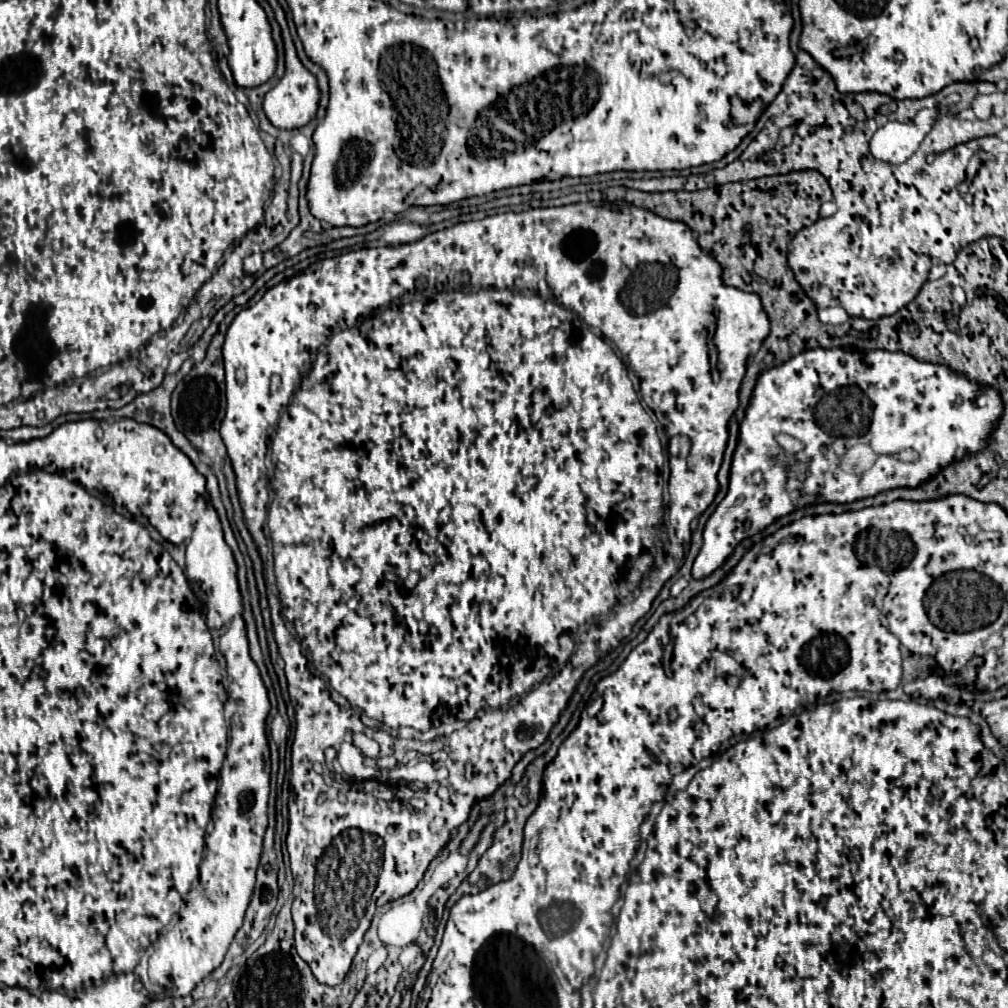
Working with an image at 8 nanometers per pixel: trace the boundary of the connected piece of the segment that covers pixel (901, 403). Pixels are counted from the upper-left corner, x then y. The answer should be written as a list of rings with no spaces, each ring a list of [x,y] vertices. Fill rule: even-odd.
[[[816,348],[800,352],[792,356],[788,362],[764,370],[752,390],[750,404],[746,408],[742,428],[738,432],[738,444],[732,456],[730,466],[730,480],[728,480],[728,494],[716,506],[712,516],[704,524],[702,532],[702,548],[692,564],[692,578],[704,578],[714,572],[724,560],[732,554],[736,544],[748,536],[758,534],[776,518],[786,516],[794,510],[792,496],[796,492],[786,492],[786,480],[790,476],[804,482],[802,490],[830,490],[830,502],[854,502],[860,498],[876,496],[878,492],[900,488],[900,486],[918,486],[930,476],[938,472],[938,468],[946,468],[950,460],[960,460],[966,454],[978,454],[982,448],[988,446],[988,436],[994,430],[996,418],[1002,414],[1002,400],[994,388],[982,388],[966,380],[966,376],[952,372],[946,366],[918,362],[904,352],[888,352],[888,350],[872,350],[866,354],[868,364],[864,362],[864,354],[860,352],[846,352],[842,348]],[[860,392],[868,396],[872,402],[870,422],[866,422],[866,406],[860,406]],[[776,434],[790,434],[804,444],[802,452],[790,460],[790,456],[778,446]],[[850,444],[868,444],[876,452],[878,460],[874,462],[872,470],[848,476],[838,468],[836,456],[842,454]],[[914,450],[918,454],[916,462],[904,462],[898,458],[900,452]],[[760,472],[762,480],[748,482],[748,476]]]

